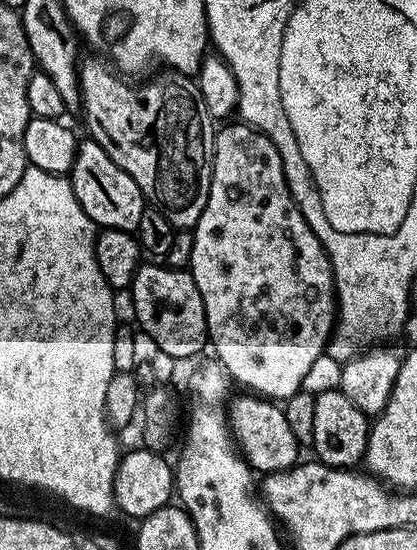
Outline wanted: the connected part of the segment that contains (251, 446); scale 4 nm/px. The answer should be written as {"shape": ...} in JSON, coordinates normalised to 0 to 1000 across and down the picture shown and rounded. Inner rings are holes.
{"shape":[[[612,715],[566,716],[544,742],[544,775],[554,780],[576,827],[590,835],[604,858],[647,860],[652,856],[691,856],[719,840],[722,807],[703,795],[703,780],[693,780],[693,765],[683,765],[683,751],[667,731]]]}

